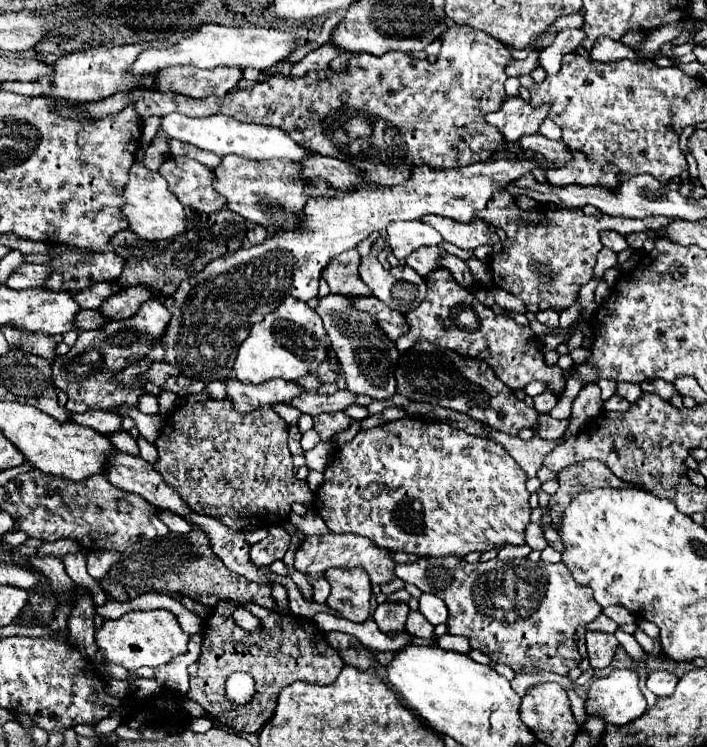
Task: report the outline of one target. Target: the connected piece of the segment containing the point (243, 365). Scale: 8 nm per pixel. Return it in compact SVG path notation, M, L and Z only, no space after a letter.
M287 298L277 310L265 316L263 322L251 326L249 336L239 346L235 372L241 382L265 382L273 378L295 380L313 372L329 352L329 336L323 328L319 314L309 308L309 304L299 302L297 298Z

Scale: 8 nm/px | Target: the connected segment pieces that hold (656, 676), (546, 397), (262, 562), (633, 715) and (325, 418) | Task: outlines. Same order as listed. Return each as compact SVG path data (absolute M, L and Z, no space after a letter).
M657 670L657 672L651 672L649 678L647 678L647 688L655 694L655 696L671 696L675 686L677 686L677 676L671 674L671 672L665 672L665 670Z
M547 390L547 392L539 394L539 396L535 396L535 398L533 398L533 402L535 402L535 410L537 410L537 412L547 414L547 412L557 404L557 396L555 396L555 394L551 394L551 392Z
M271 526L263 540L249 546L249 556L257 566L267 566L285 556L285 552L289 548L289 540L291 540L291 536L283 528Z
M613 670L605 678L591 682L585 710L611 726L627 726L647 710L645 696L639 690L635 670Z
M331 412L331 414L319 414L313 418L315 420L315 430L319 432L321 440L327 442L341 430L349 428L353 418L349 418L345 412Z

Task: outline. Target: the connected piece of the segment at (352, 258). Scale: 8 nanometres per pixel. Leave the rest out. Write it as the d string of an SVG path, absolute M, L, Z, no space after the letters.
M347 250L339 254L339 258L333 258L327 268L323 270L323 278L331 288L331 294L341 296L369 296L367 284L357 274L359 266L359 254L357 250Z

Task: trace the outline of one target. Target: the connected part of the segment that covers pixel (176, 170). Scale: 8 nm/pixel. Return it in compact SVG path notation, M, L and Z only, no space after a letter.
M169 156L165 160L165 164L159 168L159 174L169 182L171 194L175 194L185 208L203 210L203 212L215 212L215 210L225 208L223 198L215 196L215 190L213 190L213 172L207 166L195 162L193 158L187 158L187 156Z

